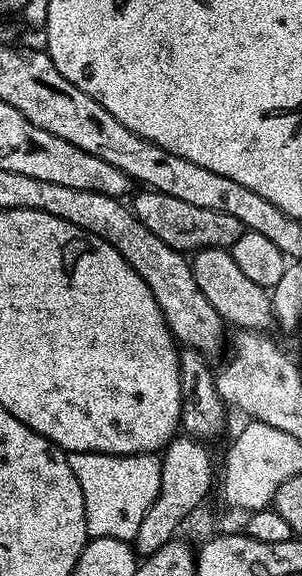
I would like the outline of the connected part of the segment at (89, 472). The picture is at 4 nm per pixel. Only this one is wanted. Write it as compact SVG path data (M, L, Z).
M71 452L68 453L69 465L79 482L79 490L83 490L85 503L85 523L92 526L93 536L114 536L116 540L132 541L137 535L139 526L147 514L147 510L157 499L161 489L161 462L156 455L140 456L106 456L104 452Z

